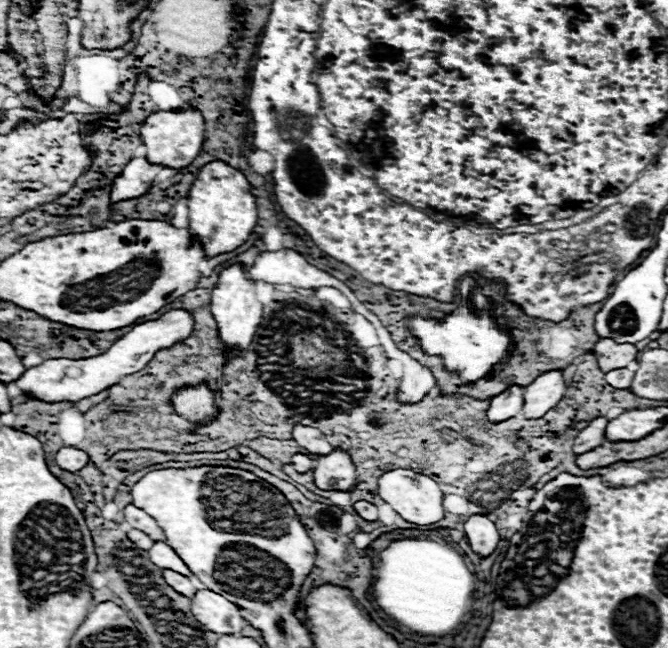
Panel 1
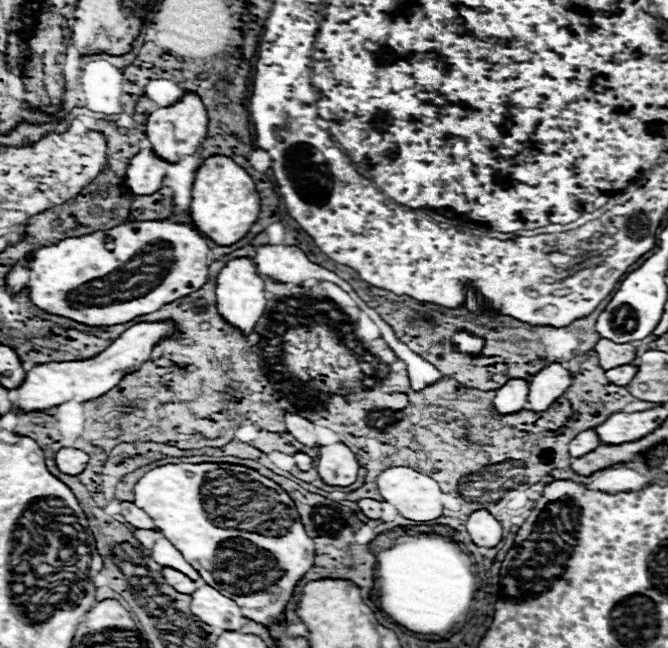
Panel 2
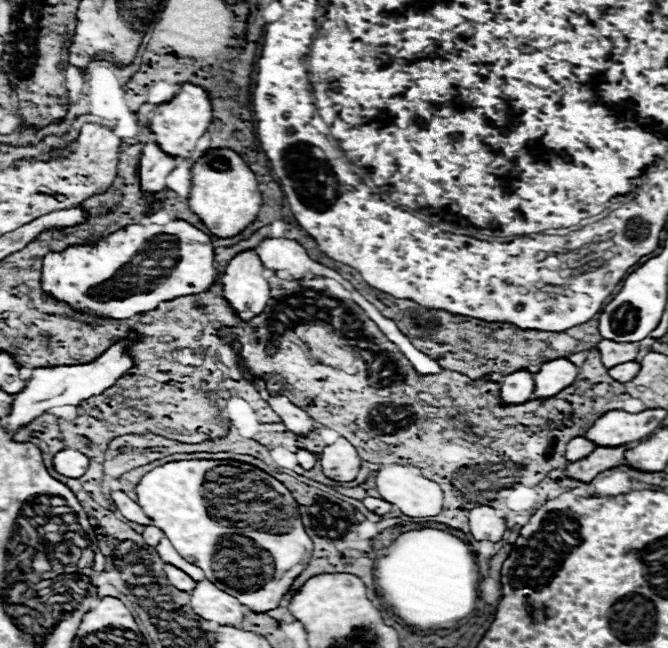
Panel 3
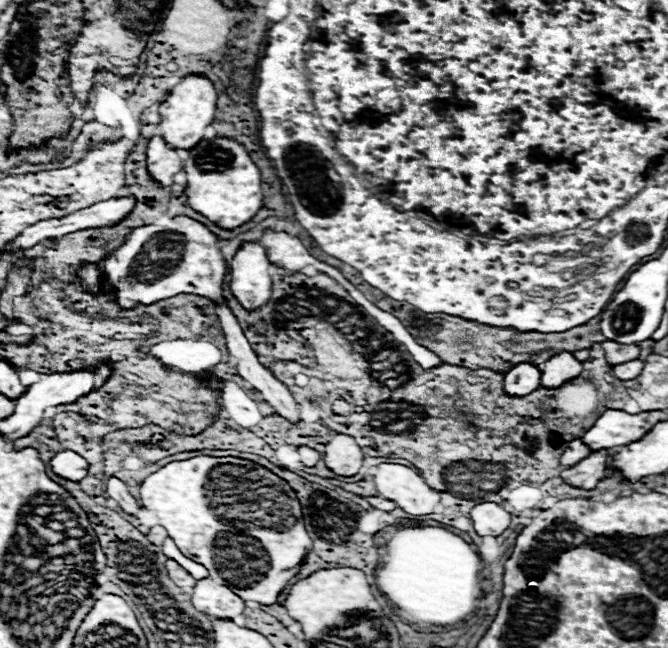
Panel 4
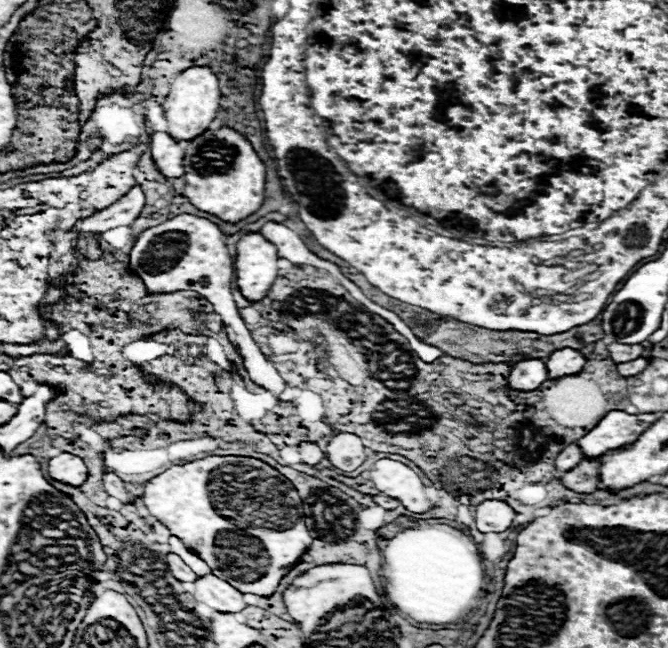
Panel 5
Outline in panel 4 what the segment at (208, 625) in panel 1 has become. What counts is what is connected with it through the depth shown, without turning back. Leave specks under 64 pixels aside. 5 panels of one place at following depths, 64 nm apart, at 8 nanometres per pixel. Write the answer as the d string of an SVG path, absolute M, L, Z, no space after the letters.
M212 578L198 580L192 590L192 604L198 612L206 612L214 618L236 618L244 612L246 604L228 588Z

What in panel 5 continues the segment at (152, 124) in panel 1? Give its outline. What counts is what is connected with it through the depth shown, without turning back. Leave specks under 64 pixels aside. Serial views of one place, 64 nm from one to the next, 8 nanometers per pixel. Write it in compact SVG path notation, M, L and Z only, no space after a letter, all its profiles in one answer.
M194 66L184 70L170 86L170 94L166 96L162 108L168 122L166 132L170 132L172 138L176 138L178 142L188 142L190 138L200 136L210 126L210 122L214 120L220 108L220 88L218 88L216 74L206 66L200 66L200 68Z

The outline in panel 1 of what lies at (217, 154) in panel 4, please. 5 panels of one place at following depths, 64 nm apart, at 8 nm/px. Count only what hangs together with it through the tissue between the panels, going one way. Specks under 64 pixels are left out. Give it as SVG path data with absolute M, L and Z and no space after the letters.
M216 160L198 172L198 178L188 192L188 230L196 240L200 240L206 256L214 258L242 246L252 234L256 220L256 198L252 196L250 184L240 170Z

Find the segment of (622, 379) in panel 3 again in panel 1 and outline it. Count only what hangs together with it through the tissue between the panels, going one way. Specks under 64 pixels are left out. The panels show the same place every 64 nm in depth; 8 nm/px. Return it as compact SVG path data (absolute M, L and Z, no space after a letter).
M618 368L618 370L612 370L612 372L606 372L606 382L610 386L616 386L618 390L628 388L632 378L634 378L634 372L630 372L628 368Z

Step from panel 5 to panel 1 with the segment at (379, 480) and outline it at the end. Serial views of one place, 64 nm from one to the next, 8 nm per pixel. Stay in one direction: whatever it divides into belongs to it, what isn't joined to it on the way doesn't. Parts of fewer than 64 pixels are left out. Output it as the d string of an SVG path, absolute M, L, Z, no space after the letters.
M402 468L390 470L380 478L378 486L380 486L378 488L380 498L386 504L390 504L394 508L394 512L400 514L406 522L424 526L424 524L436 524L444 518L444 508L442 508L442 496L444 494L438 488L438 484L424 474L418 474L414 470L402 470Z

